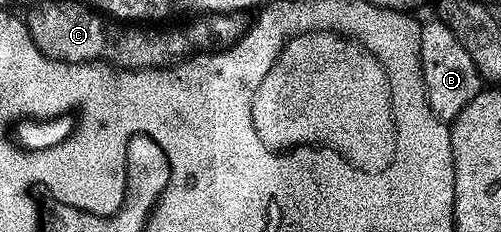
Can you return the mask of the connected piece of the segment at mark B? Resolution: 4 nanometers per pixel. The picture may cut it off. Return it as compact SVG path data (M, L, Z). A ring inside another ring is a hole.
M437 18L425 21L422 24L420 36L420 50L422 77L425 82L426 97L433 113L441 120L452 122L460 110L479 95L484 86L484 81L476 70L475 63L469 57L460 40L452 30Z

